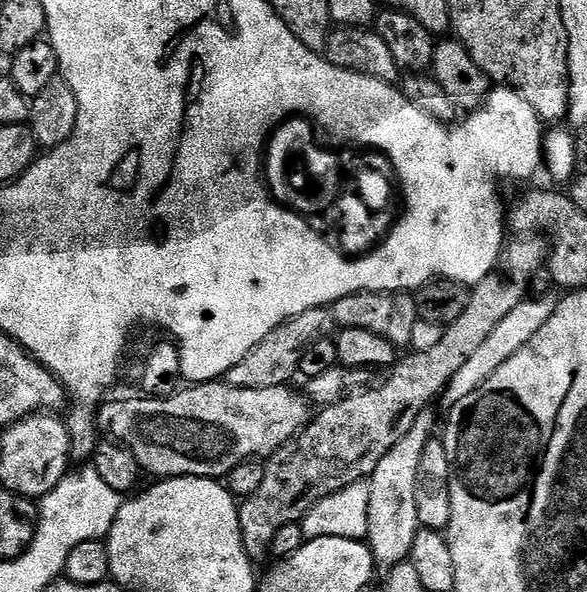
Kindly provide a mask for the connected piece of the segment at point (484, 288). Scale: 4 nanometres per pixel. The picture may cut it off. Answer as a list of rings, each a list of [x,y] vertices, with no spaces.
[[[543,234],[522,235],[505,242],[494,269],[482,281],[478,281],[471,288],[472,296],[470,305],[466,305],[466,313],[454,321],[454,325],[443,328],[443,335],[438,345],[432,346],[425,352],[412,351],[399,360],[387,372],[388,380],[381,387],[373,386],[371,389],[361,390],[359,393],[349,394],[341,398],[339,402],[325,406],[315,412],[314,418],[308,426],[301,429],[286,445],[282,445],[275,451],[266,463],[266,477],[262,477],[262,485],[249,499],[239,504],[240,528],[242,529],[242,545],[246,549],[249,559],[259,561],[271,552],[271,543],[278,531],[283,526],[291,523],[299,524],[308,516],[310,509],[320,500],[338,493],[355,483],[363,483],[371,479],[374,469],[378,469],[378,461],[398,445],[398,441],[406,433],[410,433],[412,426],[418,421],[418,413],[429,410],[435,399],[443,396],[448,383],[470,361],[470,357],[490,337],[494,330],[509,313],[522,305],[529,298],[532,282],[539,277],[540,271],[545,270],[550,254],[550,243]]]

